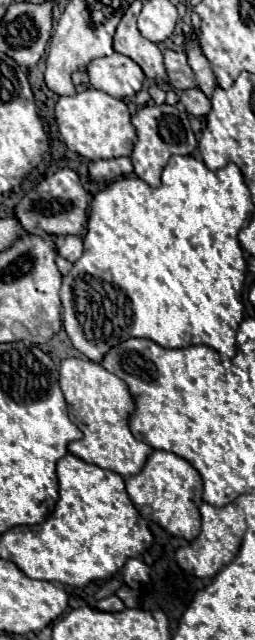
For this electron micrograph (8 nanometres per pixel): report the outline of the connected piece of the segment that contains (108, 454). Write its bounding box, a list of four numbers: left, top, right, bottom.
[60,358,152,478]

